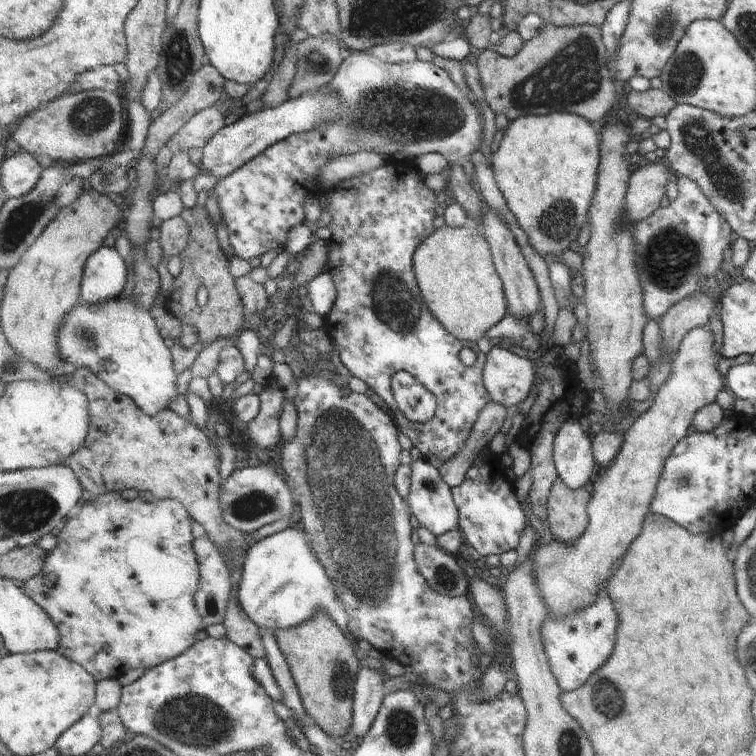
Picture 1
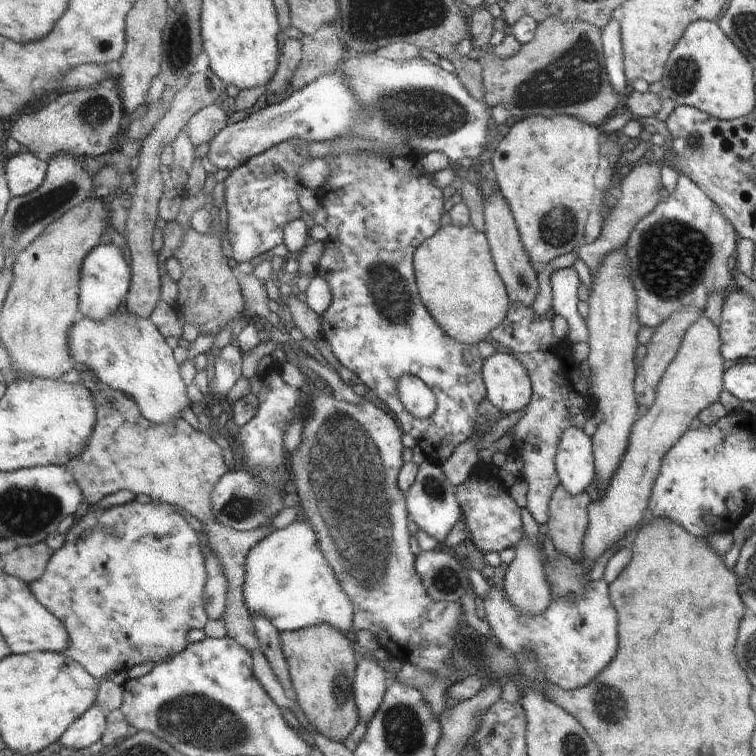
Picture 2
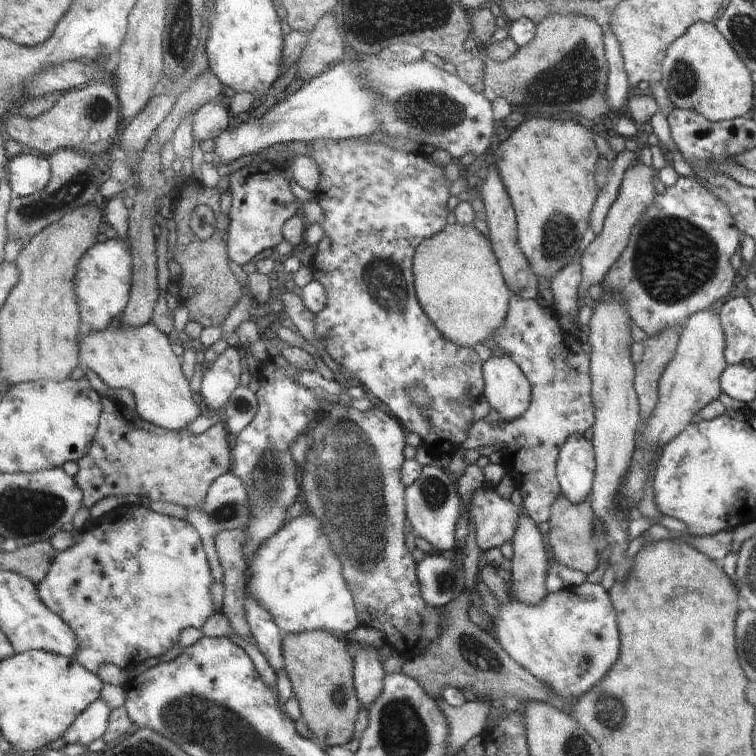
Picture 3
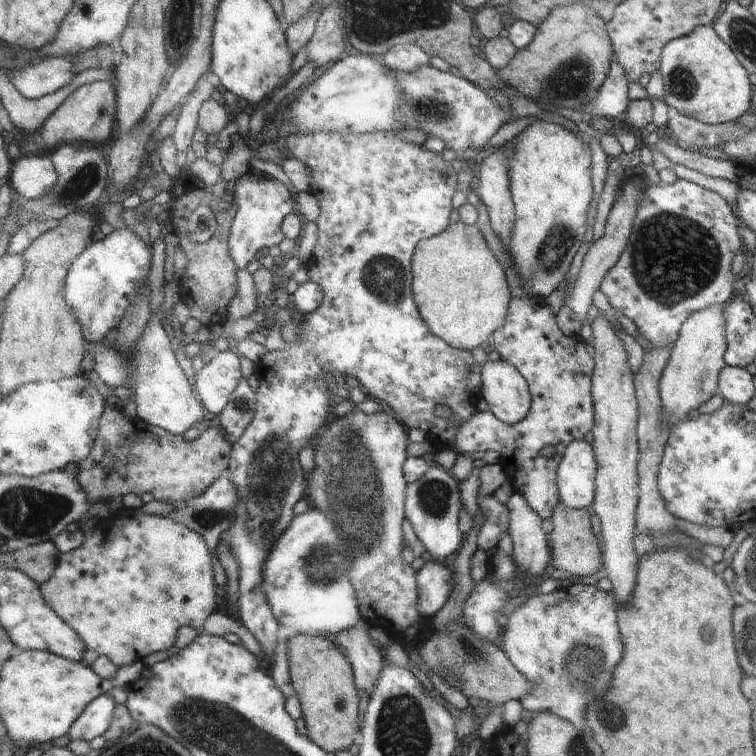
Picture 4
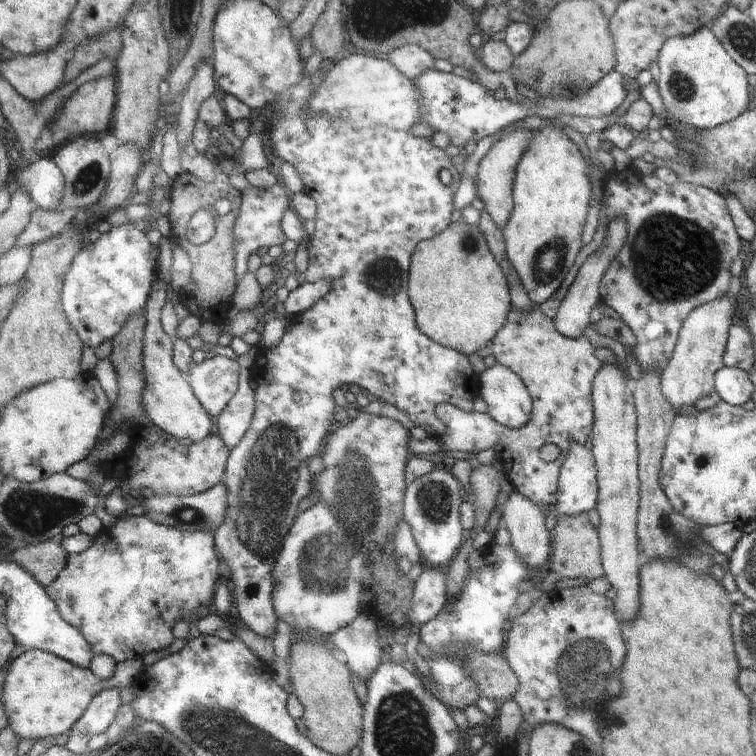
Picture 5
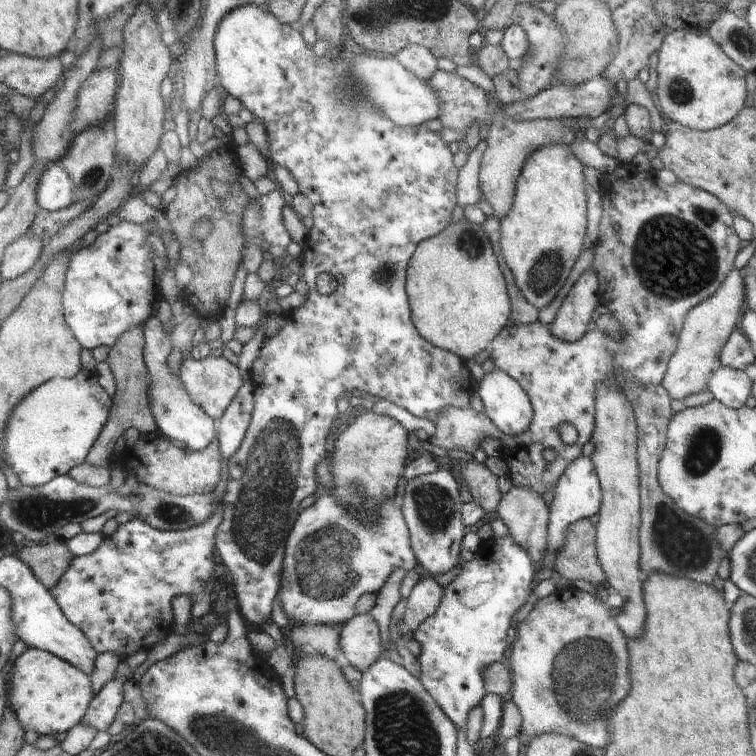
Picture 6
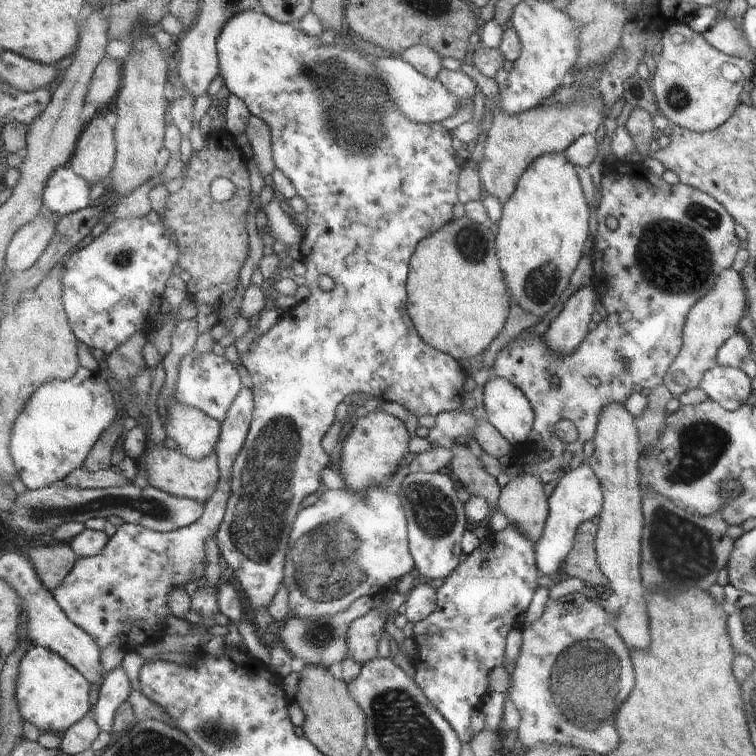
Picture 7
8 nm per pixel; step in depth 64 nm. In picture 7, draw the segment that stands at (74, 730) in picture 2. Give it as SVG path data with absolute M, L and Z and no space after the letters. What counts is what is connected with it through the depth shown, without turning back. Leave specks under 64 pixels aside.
M124 666L116 668L104 679L98 704L93 707L94 718L100 724L101 730L114 732L115 720L120 706L129 700L132 694L132 680Z

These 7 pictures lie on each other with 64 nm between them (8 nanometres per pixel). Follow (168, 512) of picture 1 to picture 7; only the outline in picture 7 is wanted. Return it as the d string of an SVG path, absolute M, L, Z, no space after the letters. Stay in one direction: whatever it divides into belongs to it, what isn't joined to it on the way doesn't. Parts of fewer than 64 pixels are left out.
M243 386L222 420L222 432L215 449L222 479L214 496L205 502L204 512L196 524L177 531L162 532L125 522L98 556L78 560L64 584L54 590L55 597L72 622L94 636L102 650L118 644L126 652L132 652L140 645L162 639L167 634L168 615L173 614L172 590L184 586L191 591L196 582L200 582L204 570L202 564L206 560L204 542L208 536L218 532L226 514L232 466L246 442L253 408L253 389Z

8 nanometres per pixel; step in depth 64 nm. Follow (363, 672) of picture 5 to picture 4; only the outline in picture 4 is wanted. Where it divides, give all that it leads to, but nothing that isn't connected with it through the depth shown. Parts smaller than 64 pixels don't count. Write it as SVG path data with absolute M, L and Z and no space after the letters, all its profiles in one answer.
M361 616L356 628L333 636L336 644L344 648L344 654L348 654L351 666L355 668L356 686L368 694L372 694L376 680L387 663L383 650L377 649L377 645L370 640L370 629Z

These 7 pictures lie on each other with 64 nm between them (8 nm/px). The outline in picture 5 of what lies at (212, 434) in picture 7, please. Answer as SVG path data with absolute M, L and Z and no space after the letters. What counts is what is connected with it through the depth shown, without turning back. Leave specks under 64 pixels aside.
M160 272L160 276L158 276L158 280L156 280L154 290L152 290L151 294L151 300L148 302L147 306L147 329L146 329L146 334L145 334L145 340L144 340L144 374L146 374L146 390L144 390L144 401L143 401L143 406L144 406L144 412L146 412L146 416L150 416L150 420L156 425L159 426L160 428L163 428L166 430L168 433L172 434L172 436L176 436L176 438L190 438L194 443L196 442L202 442L204 438L210 434L210 428L212 428L212 420L210 420L210 416L206 414L206 411L204 410L203 406L200 406L201 402L198 402L198 399L196 398L196 392L191 384L191 380L188 378L187 374L182 372L178 366L176 366L176 362L174 362L174 341L175 338L172 336L168 335L168 332L164 330L164 324L162 324L162 310L164 310L164 306L168 304L168 284L166 285L166 282L162 279L162 275Z

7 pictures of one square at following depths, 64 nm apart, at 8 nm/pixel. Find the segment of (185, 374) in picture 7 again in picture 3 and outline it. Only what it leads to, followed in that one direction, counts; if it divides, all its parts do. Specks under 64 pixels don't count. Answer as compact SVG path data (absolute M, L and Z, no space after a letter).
M229 346L219 355L213 364L206 366L199 396L208 409L215 411L224 409L232 392L236 390L244 369L241 360L243 351L239 346Z

